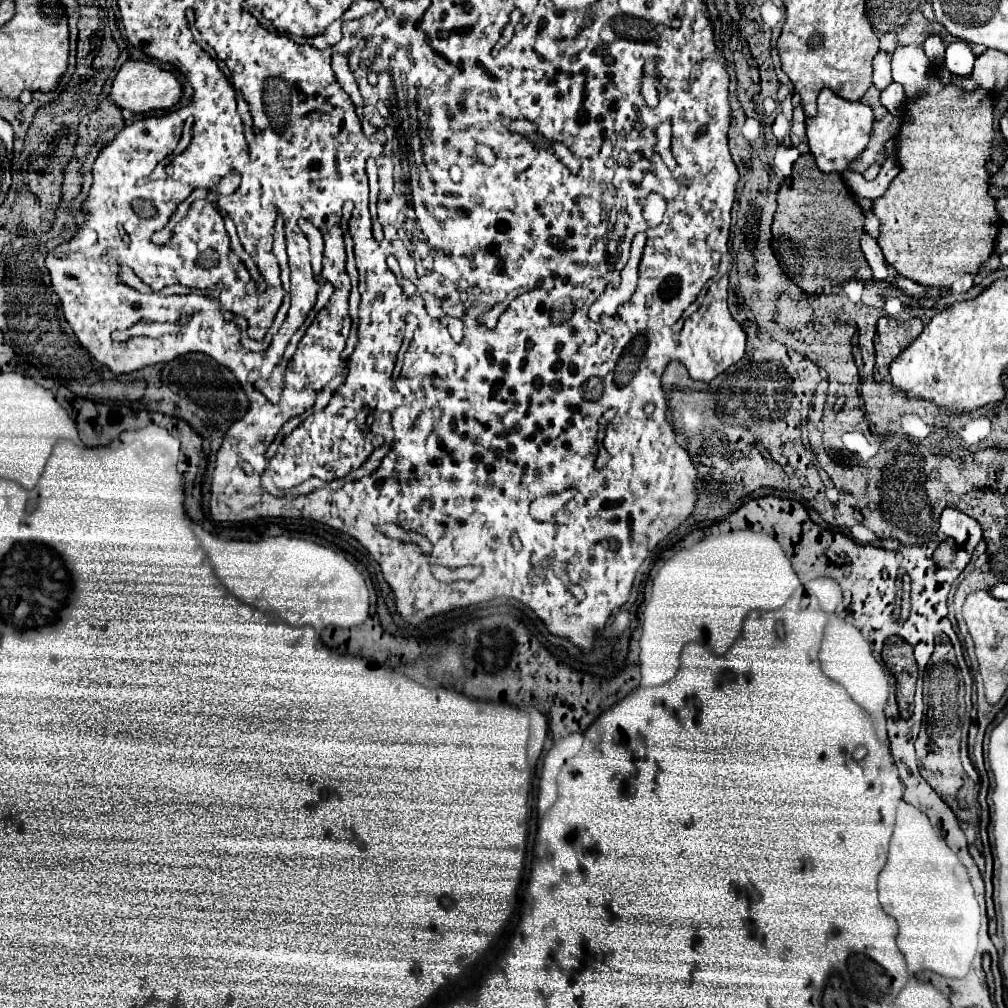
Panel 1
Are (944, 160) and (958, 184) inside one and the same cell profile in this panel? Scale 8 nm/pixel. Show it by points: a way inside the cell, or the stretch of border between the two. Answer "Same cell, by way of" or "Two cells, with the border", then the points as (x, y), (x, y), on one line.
Same cell, by way of (954, 170)

